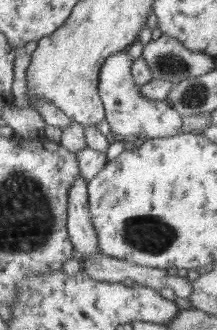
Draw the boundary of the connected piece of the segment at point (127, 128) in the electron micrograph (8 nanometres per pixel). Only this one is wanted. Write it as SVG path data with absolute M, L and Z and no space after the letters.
M119 52L106 59L100 75L100 95L106 107L106 121L111 131L125 139L135 139L143 135L147 139L171 137L181 134L184 127L184 116L177 108L170 107L165 100L149 99L142 94L142 86L131 75L133 59L125 52Z

